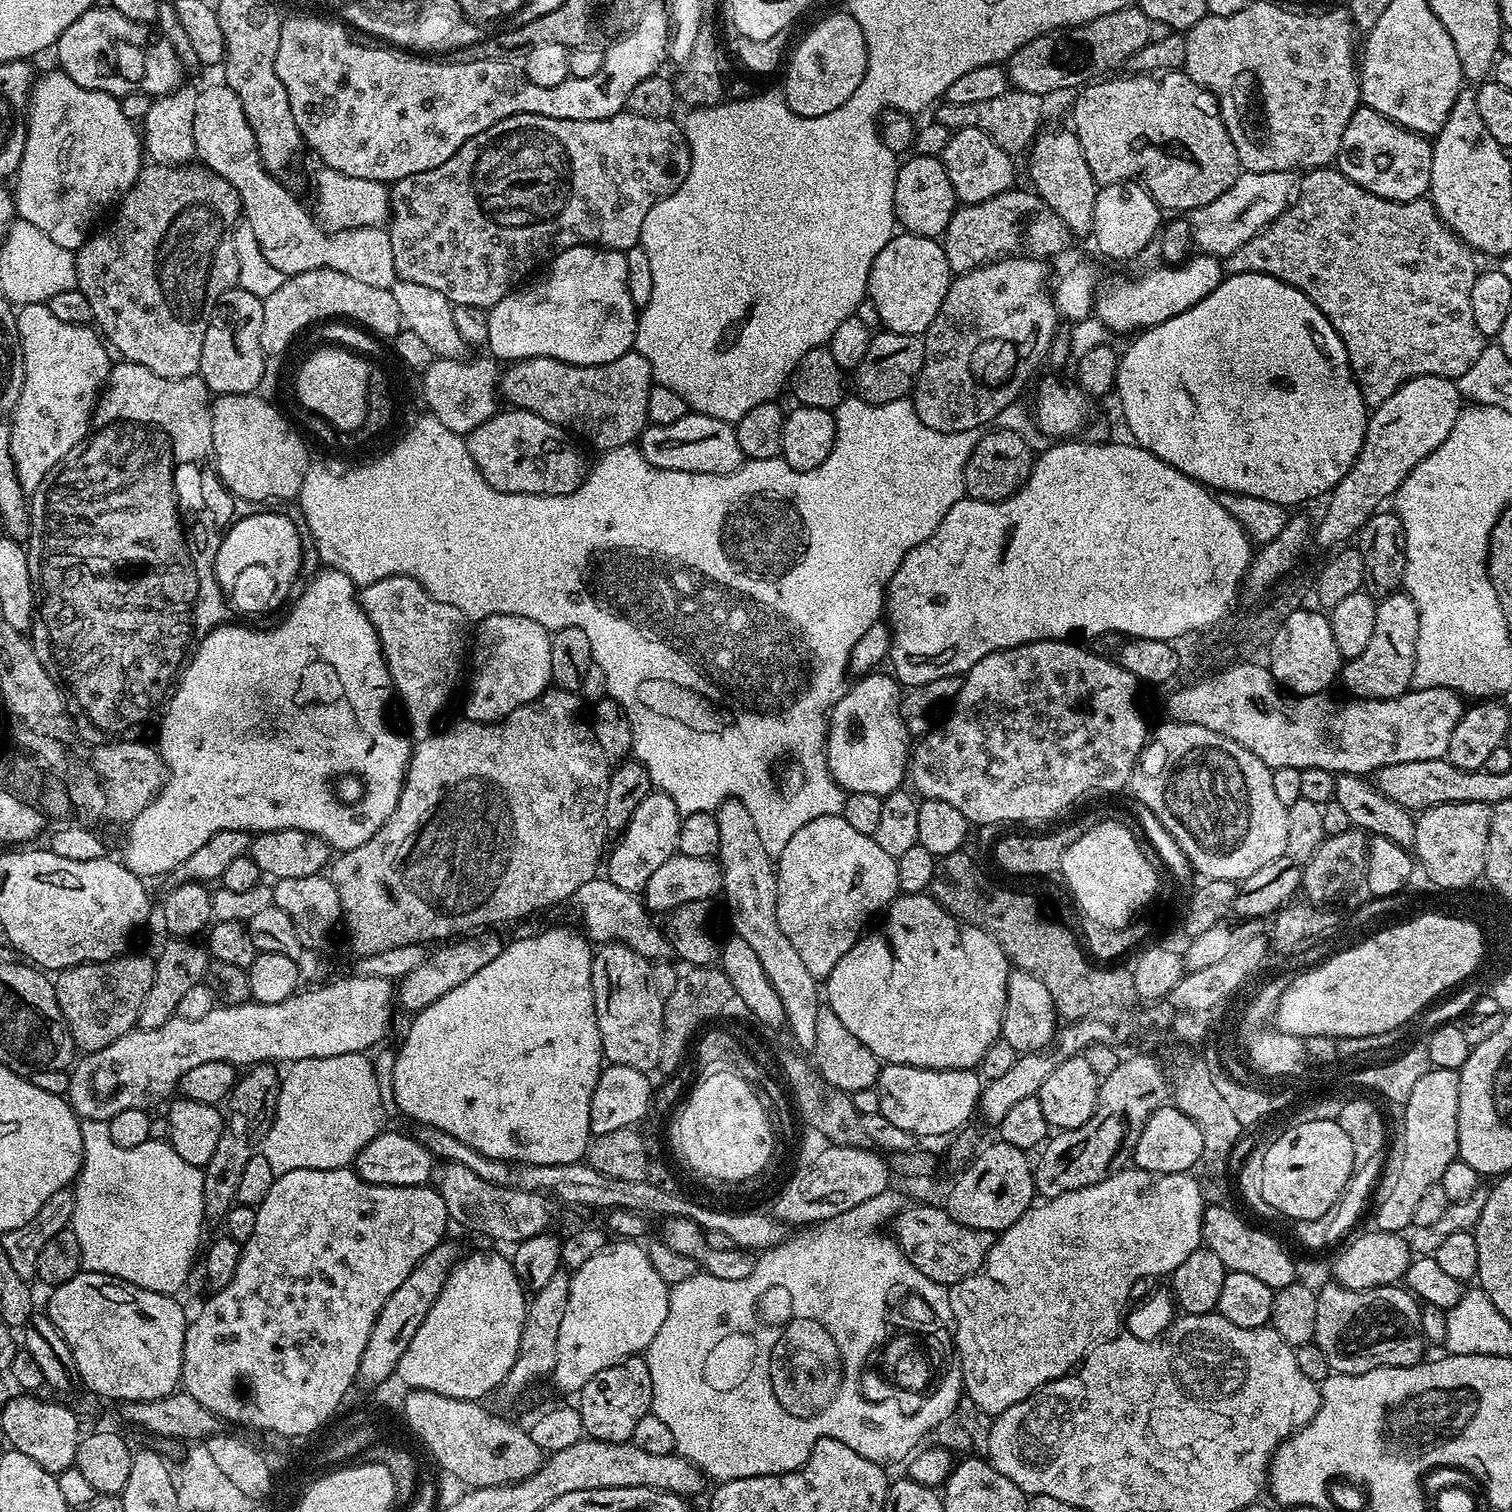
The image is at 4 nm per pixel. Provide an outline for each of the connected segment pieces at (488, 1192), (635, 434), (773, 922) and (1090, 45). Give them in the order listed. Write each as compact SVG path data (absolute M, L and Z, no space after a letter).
M453 1162L441 1163L435 1169L434 1187L442 1202L446 1202L448 1219L453 1225L465 1224L476 1232L485 1232L492 1240L509 1240L509 1245L515 1246L526 1238L542 1236L549 1231L548 1223L552 1220L552 1212L548 1209L549 1201L537 1193L524 1192L520 1188L499 1188L494 1186L494 1182L486 1182L486 1178L478 1178L474 1170Z
M630 351L605 364L567 364L549 356L532 356L507 365L499 373L498 392L509 401L509 405L524 408L527 412L546 418L546 422L558 425L569 434L581 436L588 444L600 448L601 453L612 448L627 448L639 441L640 433L649 427L648 399L654 386L650 362L638 351Z
M723 800L714 815L720 843L718 863L724 871L722 900L728 903L728 916L732 919L731 931L746 938L746 942L750 942L750 947L754 949L754 954L758 954L762 970L766 970L774 990L778 990L778 998L782 998L787 1031L792 1031L801 1053L811 1053L814 1046L814 1026L818 1023L818 1010L822 1000L821 997L820 1000L816 997L817 977L806 970L802 958L798 958L794 946L790 946L790 938L786 938L786 934L782 934L778 926L774 857L766 854L766 846L762 846L762 837L758 835L758 826L754 826L754 818L741 800Z
M1138 7L1114 10L1114 14L1102 14L1102 18L1094 18L1085 24L1078 24L1074 28L1062 28L1055 32L1047 32L1014 50L1014 54L1006 61L1008 83L1017 92L1033 92L1034 95L1044 98L1047 92L1060 92L1063 88L1079 89L1087 86L1109 74L1115 73L1135 52L1149 47L1148 15Z

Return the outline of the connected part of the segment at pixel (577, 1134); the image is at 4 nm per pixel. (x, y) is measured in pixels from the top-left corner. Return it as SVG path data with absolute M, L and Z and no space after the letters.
M548 928L545 932L538 933L537 936L528 936L525 940L514 941L509 948L508 945L501 947L498 958L494 958L494 962L482 966L482 970L478 970L478 974L466 978L466 982L462 982L462 986L454 986L454 990L442 994L442 998L438 998L438 1002L426 1006L423 1010L415 1013L415 1015L411 1017L412 1025L409 1026L408 1033L404 1036L404 1045L401 1046L400 1053L397 1054L396 1061L392 1064L392 1092L396 1095L397 1106L400 1107L406 1115L417 1120L417 1125L442 1130L446 1134L450 1134L454 1138L466 1142L466 1146L470 1146L474 1150L478 1150L484 1156L489 1156L495 1160L521 1160L524 1164L558 1166L559 1164L574 1164L585 1159L589 1143L593 1139L593 1134L590 1130L590 1098L594 1094L594 1086L598 1086L598 1078L600 1077L602 1069L605 1067L606 1061L604 1058L604 1043L600 1037L600 1031L598 1030L598 1018L595 1016L594 994L592 993L594 948L579 931L576 932L567 932L564 928Z

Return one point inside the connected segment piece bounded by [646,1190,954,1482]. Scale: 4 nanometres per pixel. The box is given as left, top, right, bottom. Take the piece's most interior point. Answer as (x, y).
(735, 1373)

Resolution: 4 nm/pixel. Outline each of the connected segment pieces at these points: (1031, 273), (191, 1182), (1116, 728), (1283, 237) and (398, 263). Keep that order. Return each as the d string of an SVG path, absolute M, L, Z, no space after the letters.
M1008 254L1003 258L997 258L987 264L978 266L969 272L959 273L953 279L952 284L946 290L946 298L942 302L942 306L938 310L938 314L934 318L934 322L930 322L928 331L923 333L924 341L924 361L922 362L922 370L916 379L916 386L910 393L910 399L914 410L918 414L918 418L922 418L922 422L926 422L926 426L930 426L930 430L942 430L943 432L967 432L975 433L975 428L983 429L985 426L991 425L995 421L996 415L1005 410L1011 404L1017 403L1020 391L1024 388L1024 383L1032 376L1032 371L1045 363L1048 355L1048 349L1052 344L1052 340L1058 333L1058 313L1056 311L1056 302L1053 293L1050 291L1048 280L1048 268L1043 259L1033 258L1031 255L1025 254Z
M80 1120L80 1129L82 1130L82 1146L84 1147L84 1155L80 1165L80 1175L74 1184L74 1203L72 1205L72 1218L70 1227L74 1234L78 1234L78 1246L82 1246L81 1265L87 1271L101 1272L107 1276L113 1276L119 1280L130 1282L134 1286L142 1286L146 1290L154 1290L155 1292L166 1292L169 1294L179 1293L179 1288L188 1280L188 1271L192 1268L192 1263L197 1263L198 1253L201 1251L200 1235L206 1229L206 1221L204 1219L204 1174L199 1168L195 1168L190 1162L186 1162L186 1158L182 1158L175 1152L171 1144L163 1139L153 1138L142 1142L142 1146L134 1146L133 1148L123 1148L122 1146L114 1146L114 1142L110 1142L110 1134L108 1126L102 1120Z
M1071 639L1066 640L1035 640L1029 644L1023 644L1017 648L1004 648L1001 652L991 652L986 658L982 658L971 668L970 671L963 673L960 682L960 693L956 695L956 699L951 701L950 707L947 709L948 717L944 721L937 723L935 727L924 733L919 737L918 743L920 744L911 749L910 752L910 784L914 789L917 797L925 800L937 800L938 802L947 802L949 806L954 806L962 815L968 819L969 825L976 826L976 824L1040 824L1043 820L1052 820L1055 816L1060 816L1067 810L1071 804L1079 802L1083 796L1088 796L1091 792L1120 792L1129 787L1132 782L1132 772L1136 768L1136 763L1140 760L1140 751L1144 748L1144 745L1148 743L1150 739L1150 723L1144 717L1144 708L1140 705L1140 688L1142 689L1142 681L1138 679L1134 674L1130 674L1130 670L1126 670L1115 659L1099 656L1092 652L1091 647L1085 646L1084 648L1080 642L1073 642Z
M1325 166L1305 171L1299 177L1298 195L1294 202L1290 203L1275 221L1254 234L1245 245L1234 250L1229 256L1223 257L1222 268L1225 273L1234 276L1247 272L1261 272L1302 290L1302 294L1306 294L1306 298L1310 298L1310 302L1314 302L1314 306L1322 310L1330 326L1334 326L1338 338L1342 338L1342 346L1346 346L1352 376L1360 387L1362 398L1365 404L1375 406L1386 402L1386 398L1390 398L1390 394L1394 394L1394 390L1401 388L1407 380L1413 380L1419 376L1459 378L1462 374L1466 374L1466 370L1470 370L1470 366L1474 366L1474 362L1478 362L1478 354L1482 354L1486 346L1486 338L1478 330L1478 325L1474 322L1474 309L1470 306L1470 290L1474 287L1478 275L1475 258L1477 259L1473 249L1469 248L1463 240L1459 240L1436 215L1436 208L1432 205L1431 199L1421 198L1403 204L1386 198L1378 198L1362 186L1350 182L1350 178L1343 176L1335 167Z
M630 111L619 112L610 118L602 118L594 122L578 122L570 118L546 118L542 114L514 114L510 118L502 118L502 122L494 122L490 130L482 130L474 138L467 140L463 146L442 166L434 166L434 170L426 170L422 174L407 176L395 181L390 188L390 223L387 231L393 246L394 266L402 280L428 286L444 294L453 306L465 304L468 308L493 308L502 298L506 298L521 282L527 281L532 271L540 263L551 261L557 254L579 244L590 244L602 248L613 248L615 252L627 253L640 243L642 222L646 222L646 214L665 196L674 194L682 182L686 182L686 174L690 174L690 158L692 149L688 146L688 138L683 127L675 124L675 119L655 120L642 118Z

